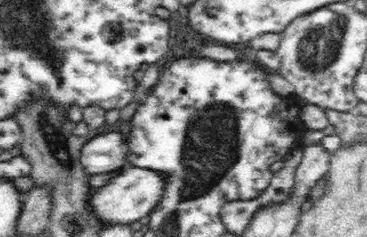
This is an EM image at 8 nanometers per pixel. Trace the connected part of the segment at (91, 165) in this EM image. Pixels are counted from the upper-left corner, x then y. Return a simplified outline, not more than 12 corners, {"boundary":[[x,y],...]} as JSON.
{"boundary":[[109,132],[81,149],[88,175],[112,172],[125,161],[125,136]]}

